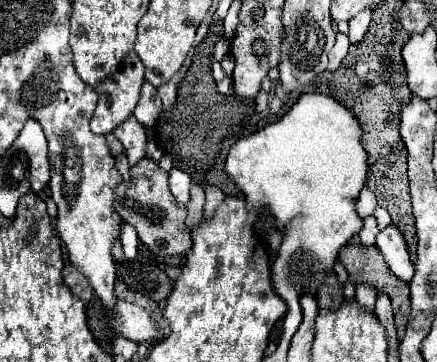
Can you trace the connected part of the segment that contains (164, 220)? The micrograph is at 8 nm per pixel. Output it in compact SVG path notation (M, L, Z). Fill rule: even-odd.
M141 158L135 166L131 166L131 180L121 182L115 192L113 208L121 214L123 222L135 226L139 240L157 256L181 256L191 250L191 234L185 226L187 208L175 202L169 192L167 172L159 168L155 160Z

